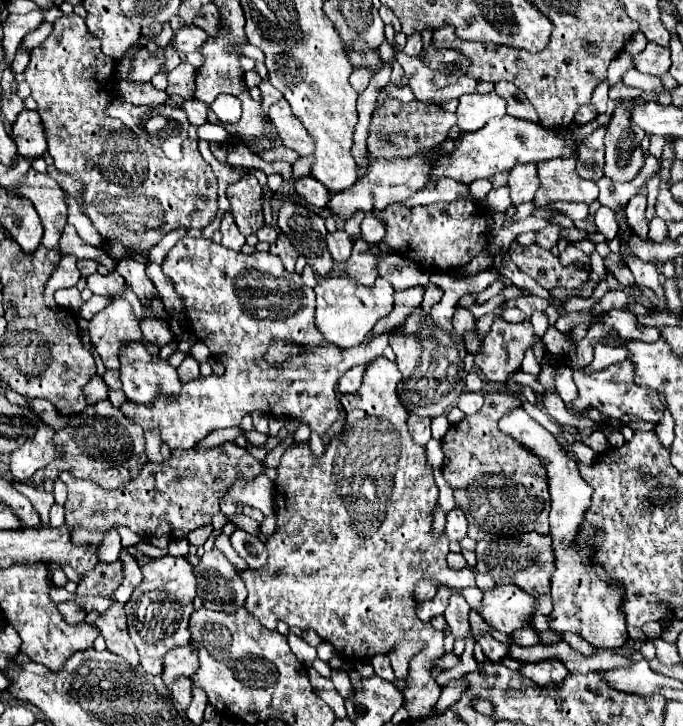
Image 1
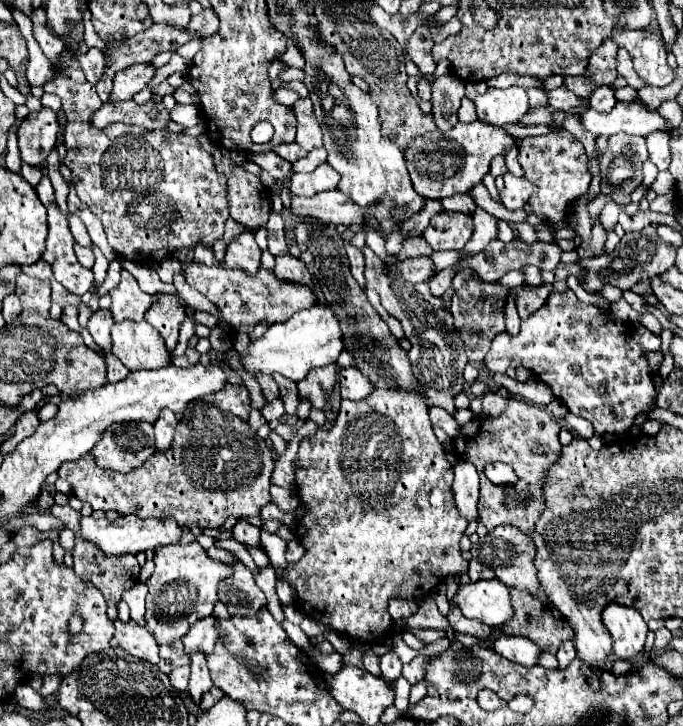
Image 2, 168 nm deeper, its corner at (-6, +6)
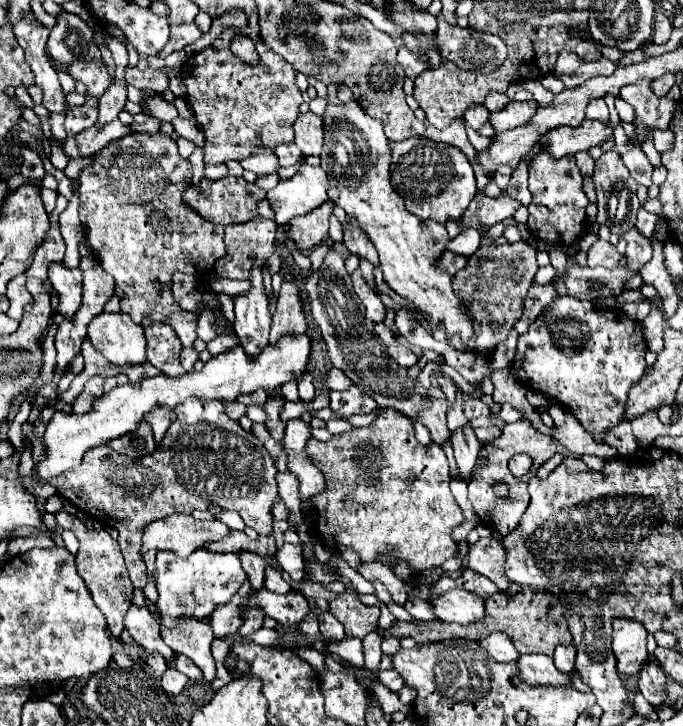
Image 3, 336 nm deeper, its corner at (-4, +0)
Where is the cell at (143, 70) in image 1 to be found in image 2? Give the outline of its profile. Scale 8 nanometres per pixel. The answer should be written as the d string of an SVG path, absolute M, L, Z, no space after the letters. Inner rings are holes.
M136 64L136 66L128 66L120 72L116 72L114 88L108 96L108 102L130 100L136 92L146 88L146 84L152 80L154 72L156 72L156 68L152 68L150 64Z

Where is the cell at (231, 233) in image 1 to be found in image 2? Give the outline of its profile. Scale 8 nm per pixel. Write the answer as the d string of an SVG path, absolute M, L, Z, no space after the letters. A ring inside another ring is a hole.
M240 234L234 242L228 244L224 262L232 270L244 270L246 274L258 274L260 254L262 252L254 240L254 234Z

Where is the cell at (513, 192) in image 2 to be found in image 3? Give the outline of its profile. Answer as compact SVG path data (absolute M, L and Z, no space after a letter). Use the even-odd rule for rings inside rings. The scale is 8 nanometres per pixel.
M476 194L474 200L470 202L470 206L466 208L464 216L462 216L462 222L464 222L464 228L468 226L478 226L476 222L484 224L484 226L494 226L510 216L514 216L514 212L520 208L520 200L514 200L506 194L500 194L498 198L490 198L490 196L484 196L484 194Z

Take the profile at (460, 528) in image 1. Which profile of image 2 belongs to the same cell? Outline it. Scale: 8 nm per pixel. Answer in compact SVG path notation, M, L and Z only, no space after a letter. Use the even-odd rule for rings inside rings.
M458 462L454 466L454 482L452 492L456 498L456 506L460 514L472 522L478 518L478 470L472 466L472 462Z

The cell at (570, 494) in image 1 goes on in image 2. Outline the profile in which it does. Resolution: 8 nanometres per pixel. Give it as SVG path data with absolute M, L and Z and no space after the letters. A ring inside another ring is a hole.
M612 602L602 612L602 622L614 638L614 654L620 660L632 660L644 650L648 626L636 608Z

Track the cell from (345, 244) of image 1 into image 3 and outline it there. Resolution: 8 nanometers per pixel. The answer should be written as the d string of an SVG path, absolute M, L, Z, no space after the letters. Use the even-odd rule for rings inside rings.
M356 268L352 272L352 284L354 284L354 292L358 294L358 298L362 300L362 304L366 306L366 314L374 320L374 322L382 322L386 316L386 308L382 304L382 300L368 288L368 284L364 282L360 268Z

